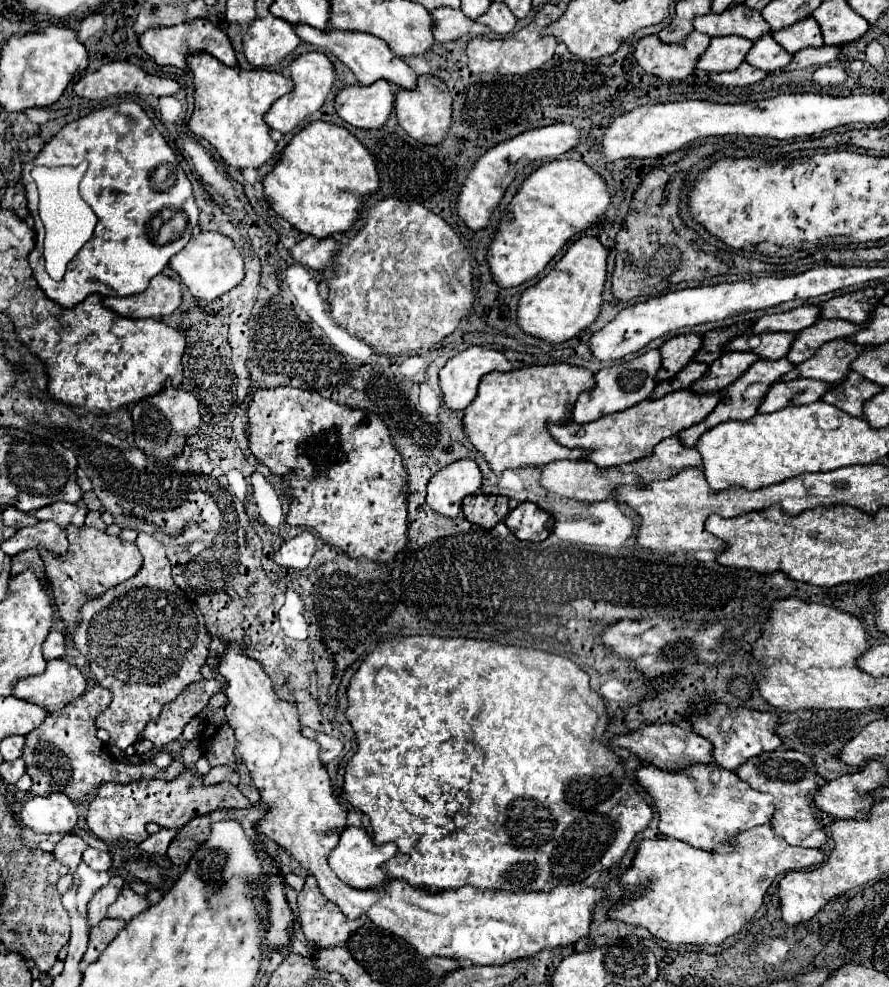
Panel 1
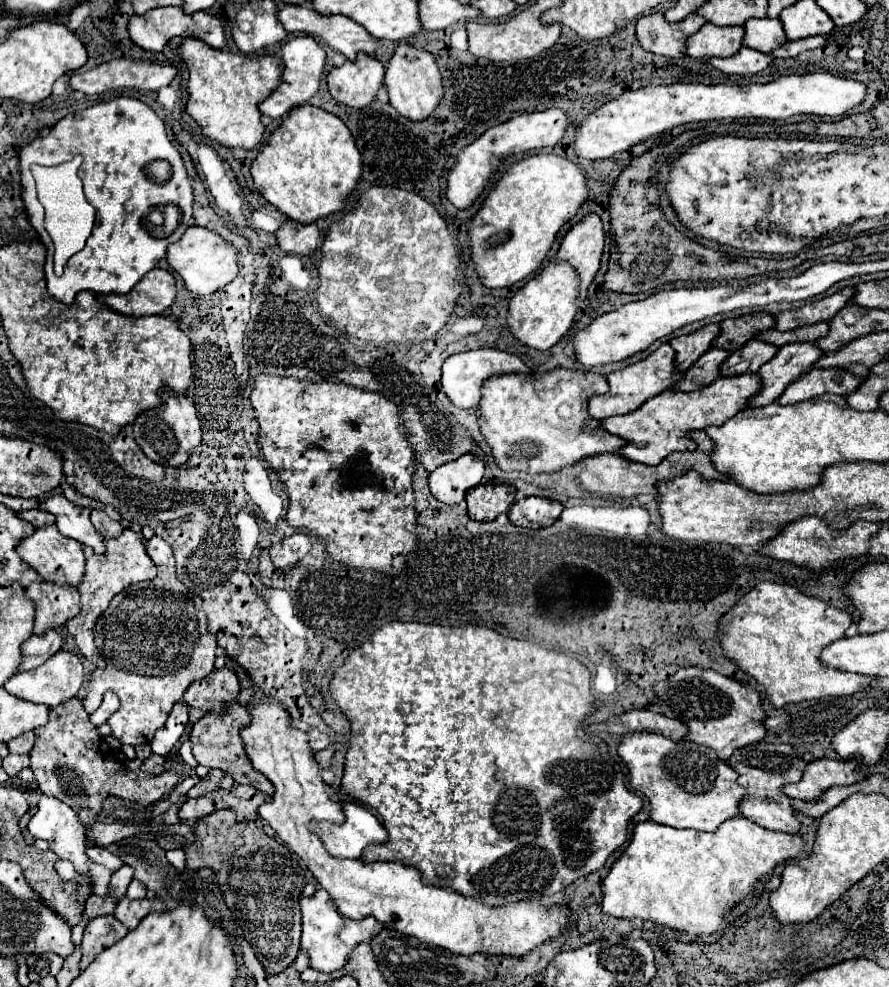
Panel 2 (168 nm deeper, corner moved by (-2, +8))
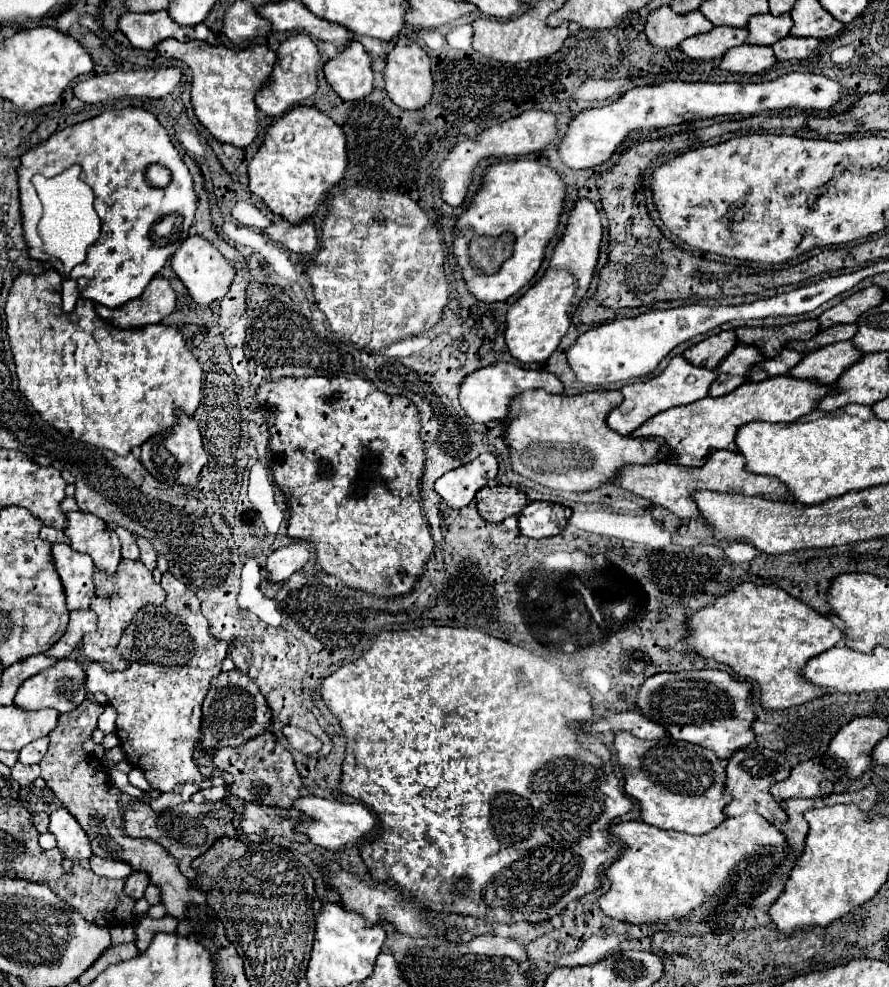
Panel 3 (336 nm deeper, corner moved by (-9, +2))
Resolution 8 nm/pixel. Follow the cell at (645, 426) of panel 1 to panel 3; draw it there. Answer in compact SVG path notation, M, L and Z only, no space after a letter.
M776 376L764 382L746 382L740 388L736 388L732 394L720 396L720 398L702 398L698 402L670 408L648 422L644 422L634 436L642 438L664 438L670 450L674 450L674 456L670 462L682 464L682 466L704 466L708 456L714 450L730 450L738 452L736 446L736 432L740 426L756 420L764 422L796 422L798 418L810 414L818 408L818 402L832 392L832 384L820 384L812 380L792 378L792 376Z

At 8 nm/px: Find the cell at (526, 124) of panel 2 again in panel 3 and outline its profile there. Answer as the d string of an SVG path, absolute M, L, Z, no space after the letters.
M526 110L526 114L514 116L510 120L498 122L490 126L490 130L484 130L482 134L464 140L456 144L450 154L440 162L438 168L438 178L440 178L440 196L448 206L462 206L468 186L472 182L472 172L478 166L482 158L498 158L498 156L520 156L520 154L530 154L544 150L552 140L556 138L556 116L552 112L542 112L542 110Z

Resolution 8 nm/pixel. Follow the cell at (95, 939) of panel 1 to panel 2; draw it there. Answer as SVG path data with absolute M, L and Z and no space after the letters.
M113 914L93 918L87 924L85 934L83 934L83 942L81 942L83 956L81 956L79 968L85 970L99 952L103 952L107 946L115 944L117 940L121 940L125 934L127 934L127 928Z

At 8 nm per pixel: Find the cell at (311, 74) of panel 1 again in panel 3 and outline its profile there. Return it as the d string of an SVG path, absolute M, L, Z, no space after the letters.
M292 34L278 46L278 62L264 82L262 90L256 94L256 106L268 116L282 116L284 112L298 106L298 102L310 98L316 92L316 68L318 68L318 48L316 42L306 34Z

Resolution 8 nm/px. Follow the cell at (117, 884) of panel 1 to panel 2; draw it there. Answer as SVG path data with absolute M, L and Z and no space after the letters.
M123 864L119 870L115 870L115 872L113 872L113 876L111 876L111 882L109 882L107 896L111 896L111 898L125 896L125 890L127 890L127 886L129 886L131 878L133 878L133 868Z

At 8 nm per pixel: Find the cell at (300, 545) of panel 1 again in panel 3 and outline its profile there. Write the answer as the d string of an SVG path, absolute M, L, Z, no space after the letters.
M296 542L296 544L290 544L286 548L272 552L266 560L266 570L268 570L266 580L268 582L284 582L294 572L304 568L308 558L310 558L310 550L304 542Z

